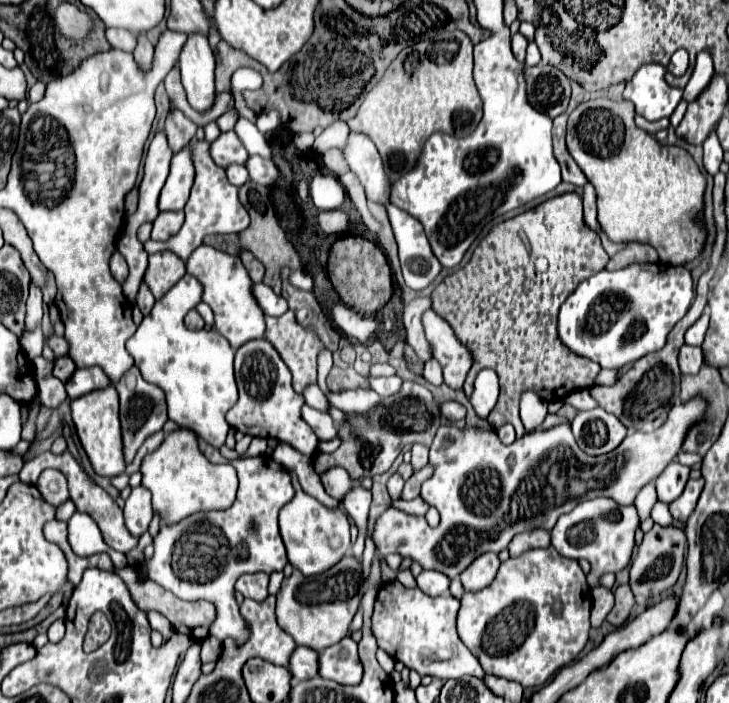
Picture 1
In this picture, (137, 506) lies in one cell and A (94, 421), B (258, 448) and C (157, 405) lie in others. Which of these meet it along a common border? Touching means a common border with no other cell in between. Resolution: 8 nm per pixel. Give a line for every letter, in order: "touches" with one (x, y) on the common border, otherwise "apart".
A: apart
B: apart
C: apart

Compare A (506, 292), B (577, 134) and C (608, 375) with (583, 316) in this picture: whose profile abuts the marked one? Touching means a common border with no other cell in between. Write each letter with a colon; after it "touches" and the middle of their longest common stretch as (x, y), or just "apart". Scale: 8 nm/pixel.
A: touches (557, 323)
B: touches (670, 264)
C: touches (612, 368)

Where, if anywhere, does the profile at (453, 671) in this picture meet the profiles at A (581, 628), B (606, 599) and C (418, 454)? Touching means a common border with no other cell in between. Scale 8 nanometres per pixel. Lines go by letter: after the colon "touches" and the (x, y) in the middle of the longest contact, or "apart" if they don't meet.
A: touches (463, 641)
B: apart
C: apart

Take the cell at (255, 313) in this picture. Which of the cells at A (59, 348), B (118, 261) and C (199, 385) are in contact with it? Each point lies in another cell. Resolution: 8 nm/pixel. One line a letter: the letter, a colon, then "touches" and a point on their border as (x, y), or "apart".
A: apart
B: apart
C: touches (199, 282)

